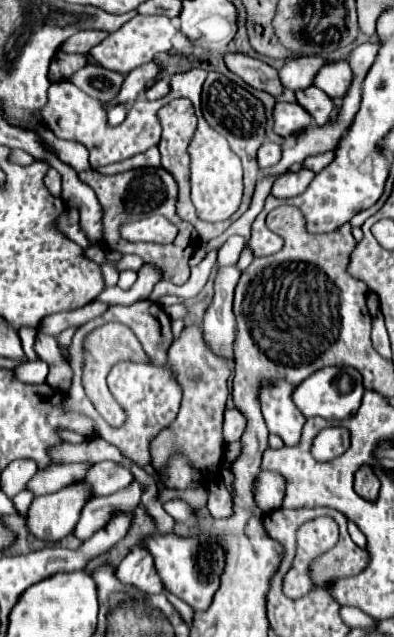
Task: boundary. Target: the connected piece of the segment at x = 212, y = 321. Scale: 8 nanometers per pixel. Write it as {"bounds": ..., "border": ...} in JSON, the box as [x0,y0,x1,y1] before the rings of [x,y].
{"bounds":[202,266,240,362],"border":[[[236,266],[224,268],[216,274],[216,294],[206,310],[202,336],[206,346],[220,358],[232,362],[234,360],[234,340],[236,340],[236,316],[232,312],[234,288],[238,284],[240,272]]]}

